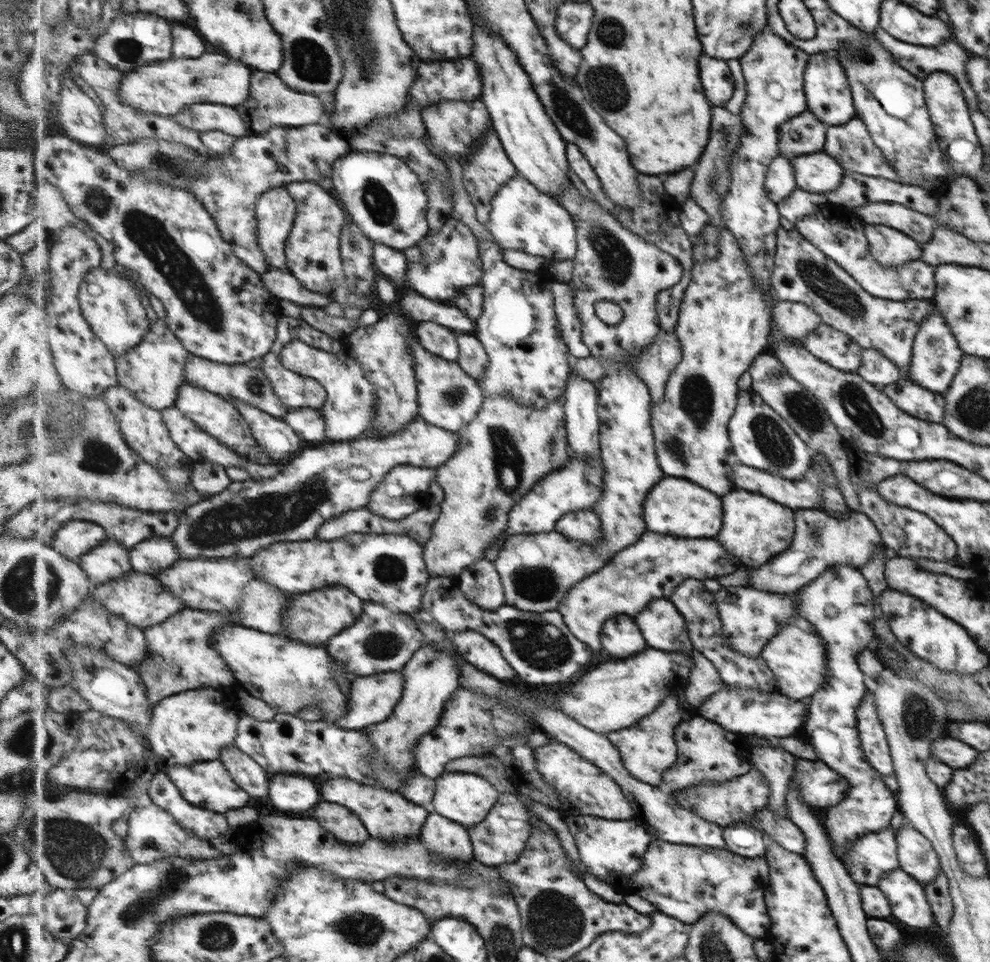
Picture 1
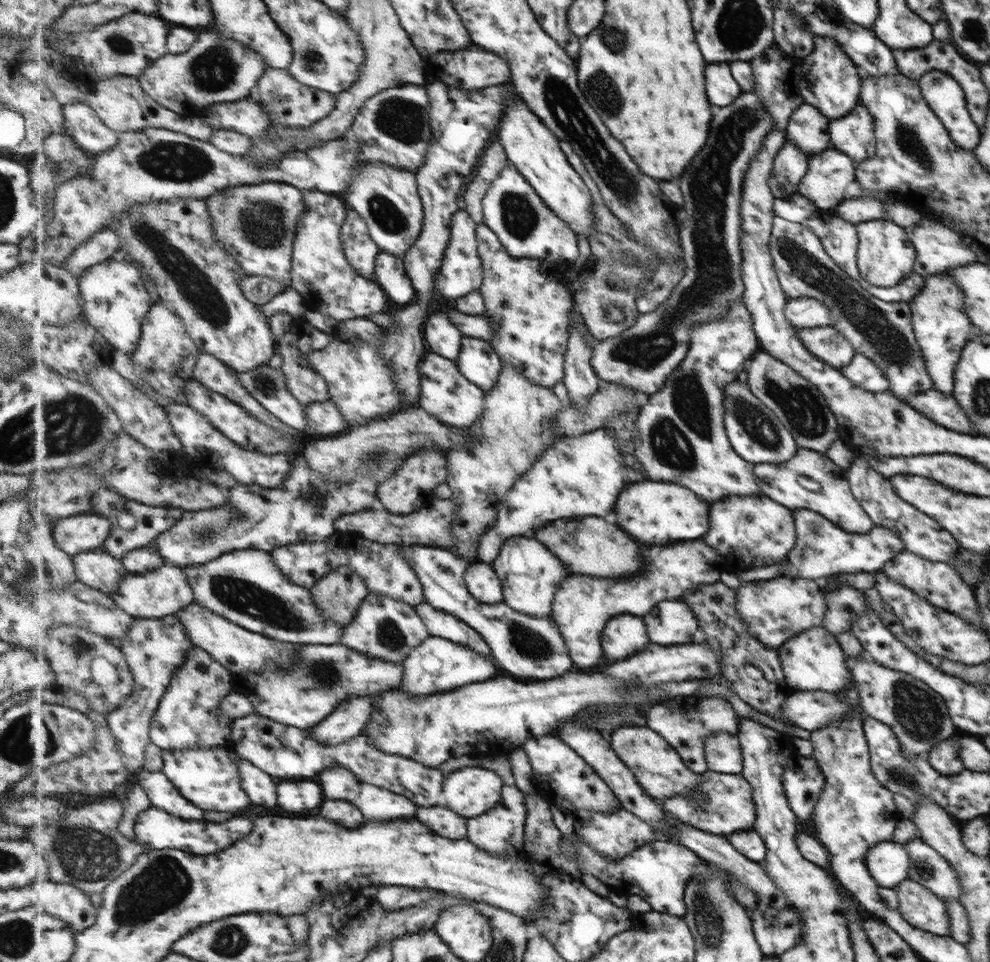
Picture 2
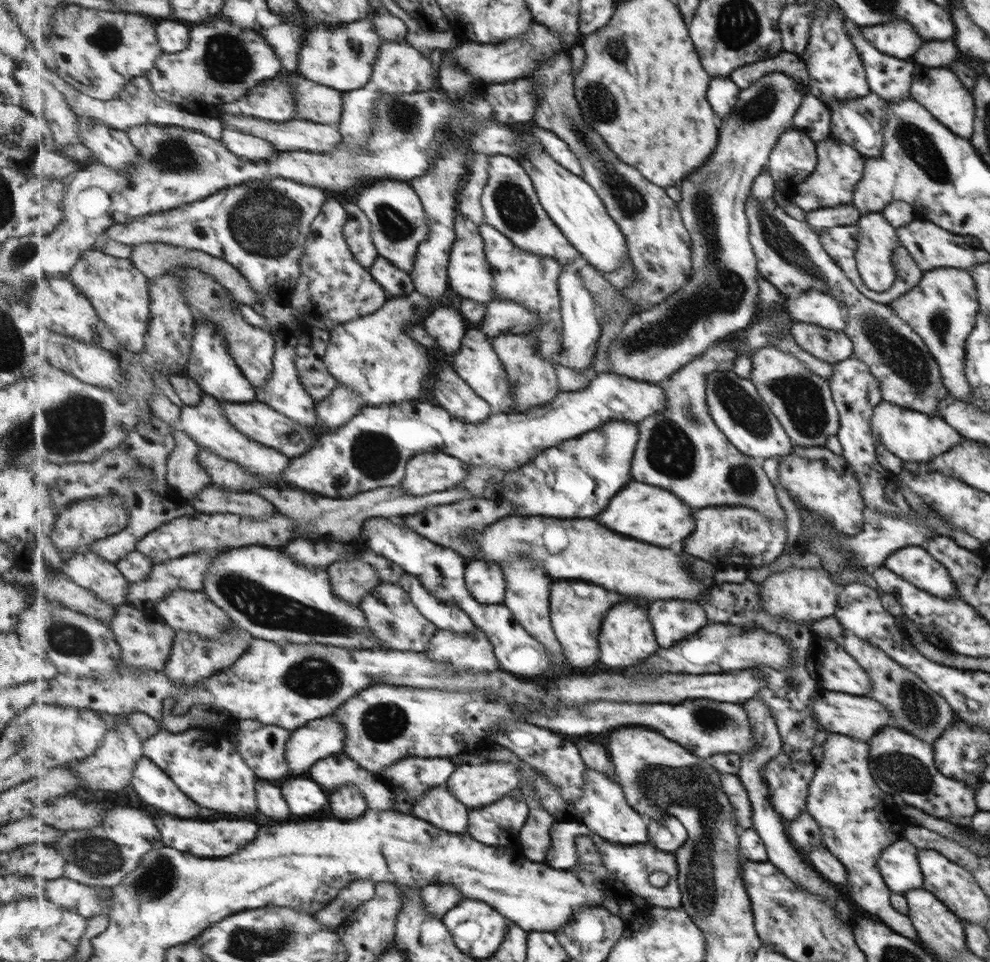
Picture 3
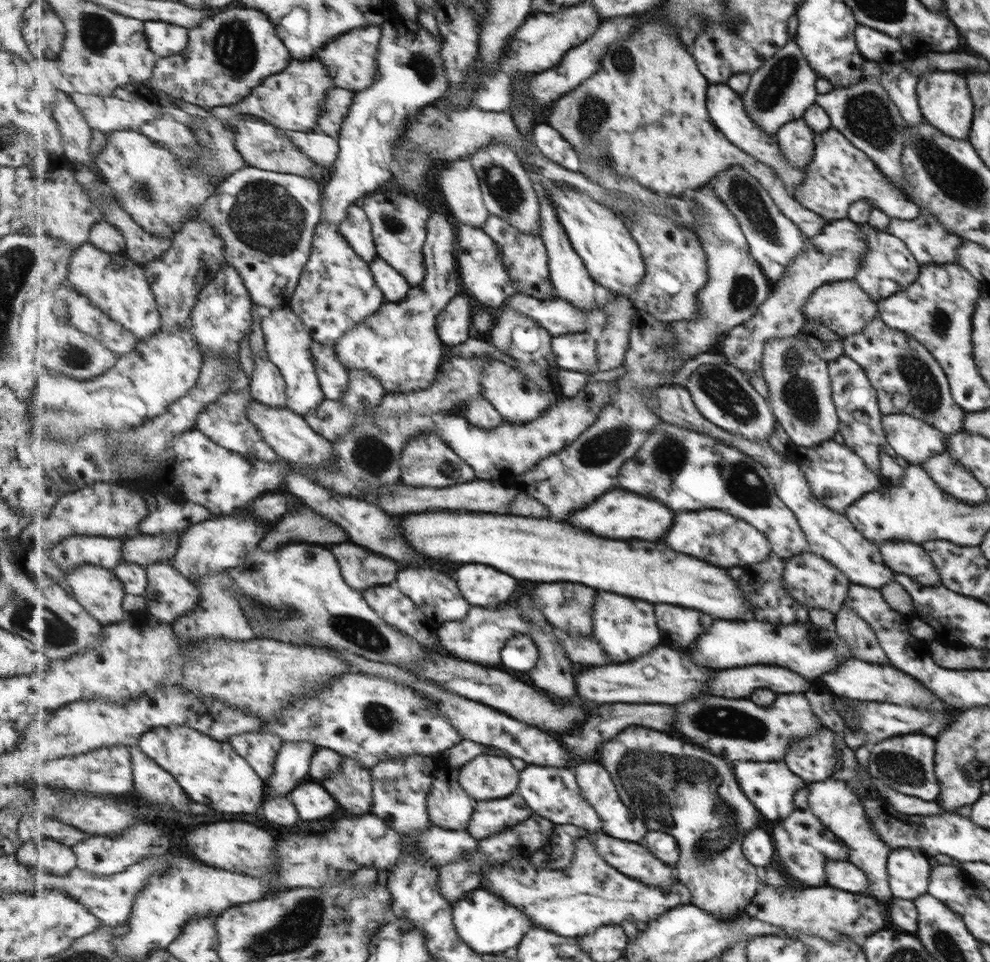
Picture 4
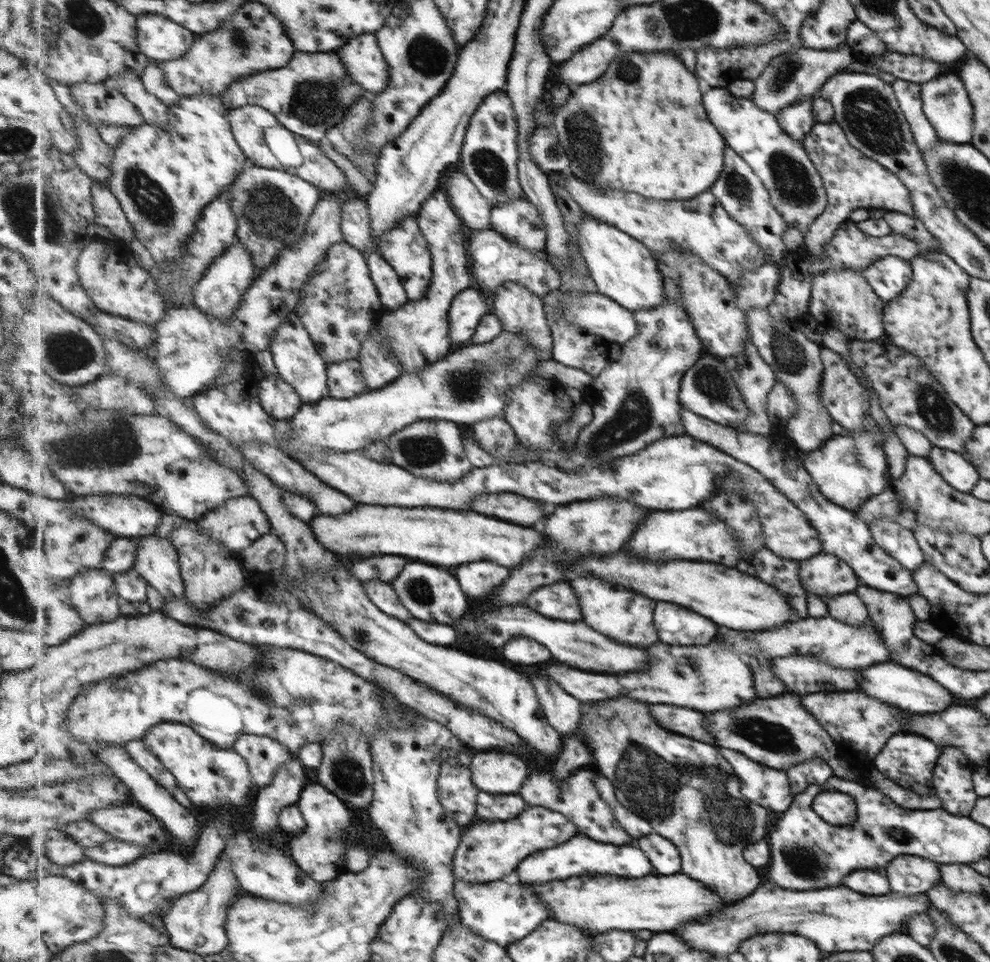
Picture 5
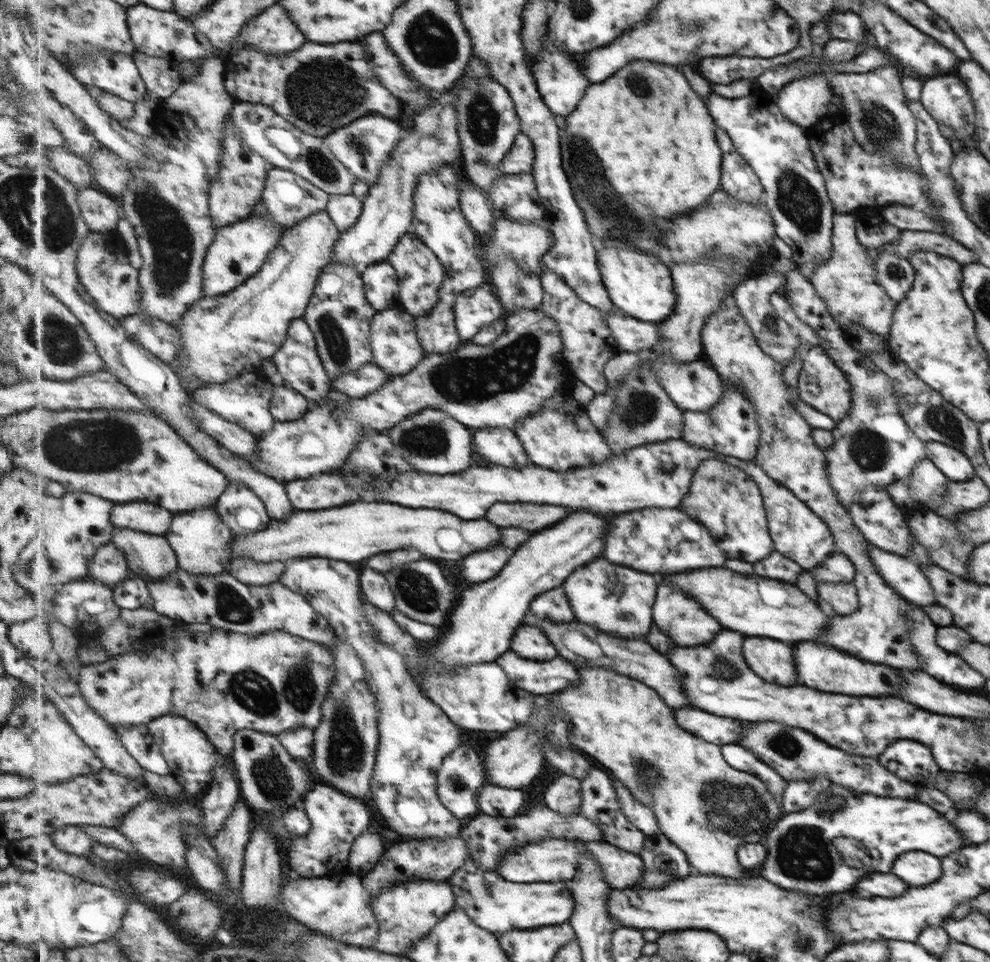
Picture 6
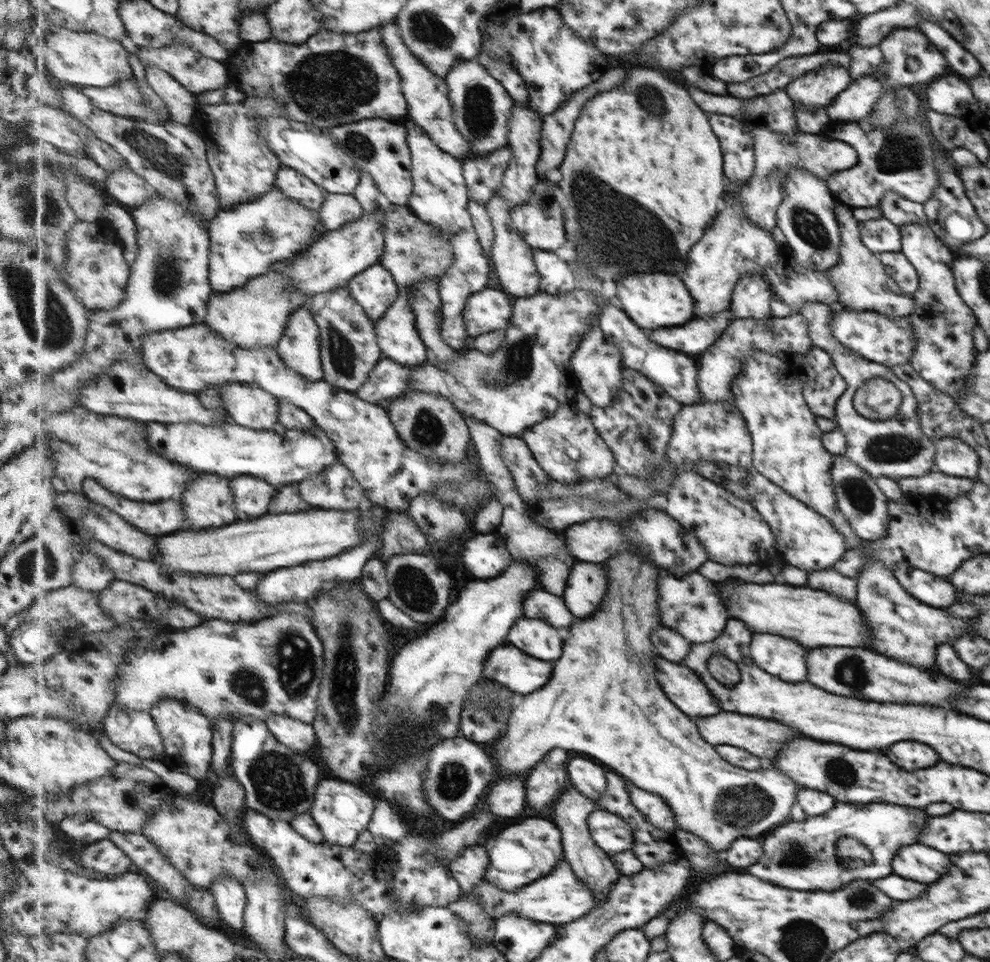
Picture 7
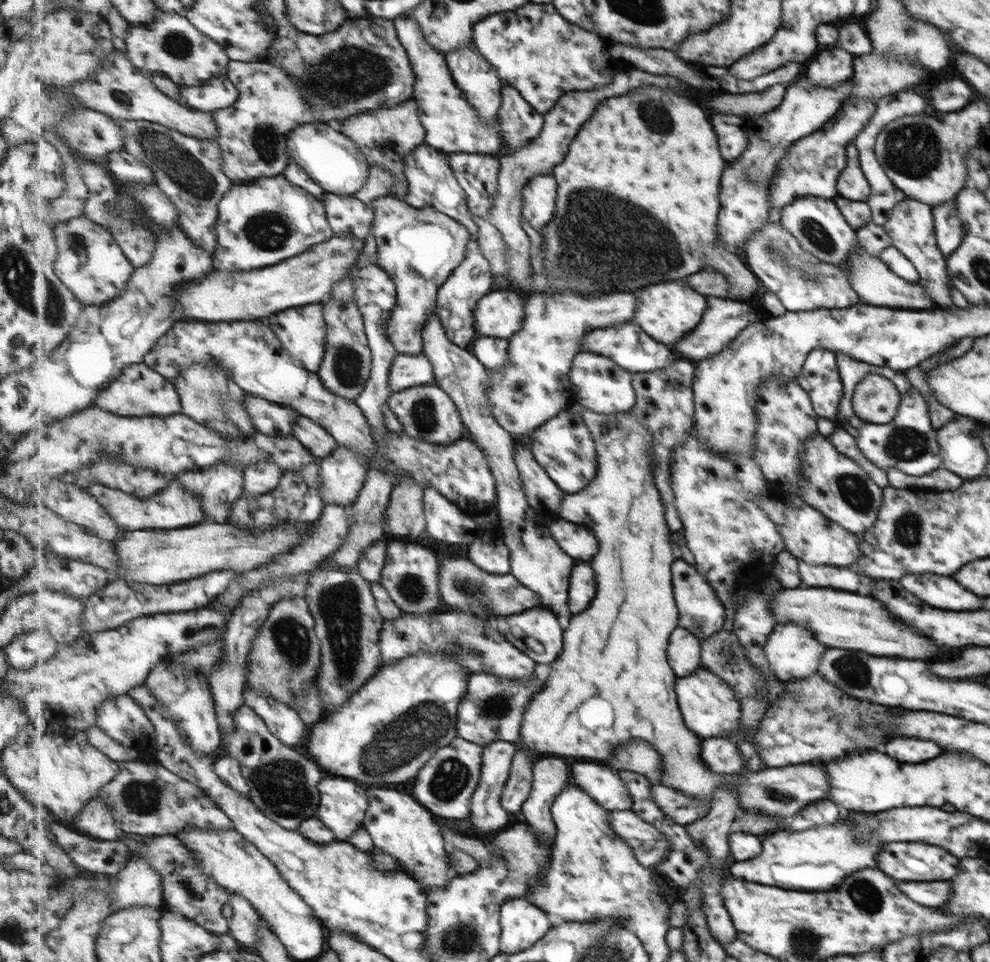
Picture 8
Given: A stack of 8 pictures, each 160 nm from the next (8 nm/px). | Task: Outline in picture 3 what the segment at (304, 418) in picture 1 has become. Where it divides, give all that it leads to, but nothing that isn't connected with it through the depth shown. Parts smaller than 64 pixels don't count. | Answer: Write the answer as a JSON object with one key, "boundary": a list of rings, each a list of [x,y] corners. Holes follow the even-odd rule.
{"boundary":[[[339,385],[329,398],[318,401],[317,411],[320,422],[334,432],[356,415],[366,404],[364,400],[350,386]]]}

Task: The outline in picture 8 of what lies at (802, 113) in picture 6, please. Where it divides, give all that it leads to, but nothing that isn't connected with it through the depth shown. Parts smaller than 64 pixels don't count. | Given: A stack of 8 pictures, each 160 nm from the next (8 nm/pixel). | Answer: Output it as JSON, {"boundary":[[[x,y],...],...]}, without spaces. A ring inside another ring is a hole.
{"boundary":[[[829,46],[825,52],[814,54],[805,70],[806,80],[815,86],[835,88],[840,82],[845,82],[853,73],[854,55],[842,47]]]}

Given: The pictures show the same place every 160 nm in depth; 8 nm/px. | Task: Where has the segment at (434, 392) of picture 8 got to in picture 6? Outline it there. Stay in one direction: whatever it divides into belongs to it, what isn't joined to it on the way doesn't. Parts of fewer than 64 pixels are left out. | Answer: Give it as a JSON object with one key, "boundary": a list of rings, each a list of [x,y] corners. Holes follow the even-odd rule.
{"boundary":[[[425,409],[412,414],[406,421],[387,432],[394,445],[422,473],[449,475],[462,473],[473,467],[473,434],[471,428],[455,420],[442,410]]]}

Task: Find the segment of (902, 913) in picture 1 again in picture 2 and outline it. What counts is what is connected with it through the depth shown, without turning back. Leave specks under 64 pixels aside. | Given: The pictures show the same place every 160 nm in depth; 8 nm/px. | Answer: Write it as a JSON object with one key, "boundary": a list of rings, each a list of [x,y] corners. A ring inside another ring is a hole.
{"boundary":[[[910,878],[892,888],[897,893],[897,911],[911,926],[937,936],[950,936],[950,919],[943,900]]]}

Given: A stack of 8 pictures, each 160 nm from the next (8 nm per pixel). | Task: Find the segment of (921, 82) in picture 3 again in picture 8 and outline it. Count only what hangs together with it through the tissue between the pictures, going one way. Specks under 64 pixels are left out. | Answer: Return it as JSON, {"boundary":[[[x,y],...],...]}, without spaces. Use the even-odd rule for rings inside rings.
{"boundary":[[[955,76],[947,82],[939,82],[929,90],[929,98],[936,113],[961,110],[973,96],[970,85],[962,78]]]}

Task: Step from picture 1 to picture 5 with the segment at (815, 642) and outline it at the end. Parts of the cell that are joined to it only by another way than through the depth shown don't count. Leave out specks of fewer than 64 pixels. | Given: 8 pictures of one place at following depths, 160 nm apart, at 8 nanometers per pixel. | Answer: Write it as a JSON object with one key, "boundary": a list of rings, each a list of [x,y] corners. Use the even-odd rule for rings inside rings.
{"boundary":[[[891,660],[881,662],[879,666],[869,666],[869,668],[862,668],[861,670],[859,673],[861,673],[863,682],[859,682],[861,685],[859,685],[858,690],[865,692],[865,694],[871,694],[871,698],[879,698],[881,702],[899,706],[899,708],[909,710],[909,712],[935,712],[935,710],[939,712],[951,704],[951,696],[943,686],[933,682],[929,676],[923,676],[915,670],[897,666]]]}

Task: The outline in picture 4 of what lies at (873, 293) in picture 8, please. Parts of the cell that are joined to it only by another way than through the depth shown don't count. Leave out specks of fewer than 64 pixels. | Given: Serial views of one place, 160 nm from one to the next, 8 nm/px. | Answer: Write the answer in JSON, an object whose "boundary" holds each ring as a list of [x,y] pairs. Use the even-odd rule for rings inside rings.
{"boundary":[[[851,278],[818,286],[807,298],[802,313],[807,320],[810,318],[823,326],[830,327],[840,338],[844,338],[861,332],[869,322],[873,321],[877,312],[876,302],[871,300],[870,296]]]}

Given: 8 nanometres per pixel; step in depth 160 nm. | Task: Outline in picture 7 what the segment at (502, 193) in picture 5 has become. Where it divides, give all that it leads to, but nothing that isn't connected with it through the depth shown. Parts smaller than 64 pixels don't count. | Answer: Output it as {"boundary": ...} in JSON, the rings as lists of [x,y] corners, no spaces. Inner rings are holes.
{"boundary":[[[476,59],[458,62],[447,75],[446,83],[458,129],[470,142],[473,152],[487,156],[509,146],[510,118],[514,113],[516,100],[507,92],[506,86]]]}

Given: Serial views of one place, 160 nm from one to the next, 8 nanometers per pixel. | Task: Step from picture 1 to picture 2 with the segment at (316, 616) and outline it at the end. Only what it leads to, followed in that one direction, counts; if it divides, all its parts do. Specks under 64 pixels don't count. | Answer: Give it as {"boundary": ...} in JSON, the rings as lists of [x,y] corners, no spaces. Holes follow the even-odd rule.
{"boundary":[[[342,566],[319,580],[312,588],[322,615],[347,626],[370,595],[366,582],[350,566]]]}

